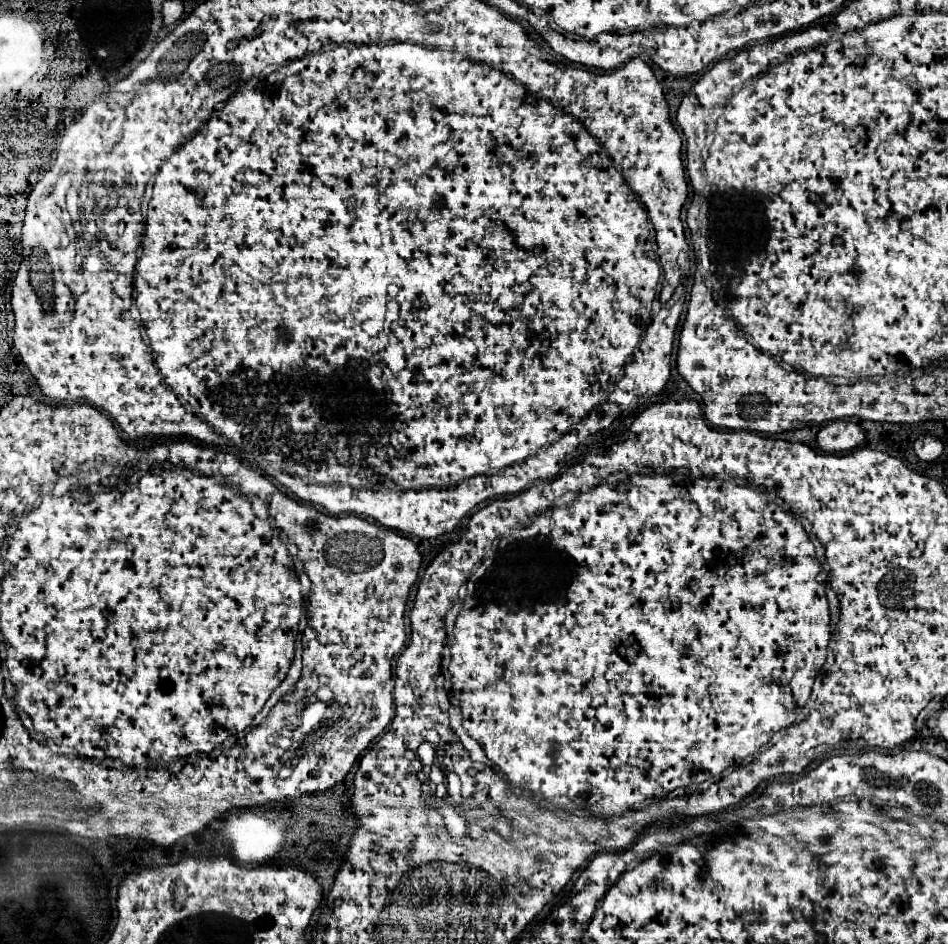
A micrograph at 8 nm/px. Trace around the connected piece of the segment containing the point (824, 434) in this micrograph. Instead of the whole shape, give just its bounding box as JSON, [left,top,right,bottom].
[817,421,865,453]

